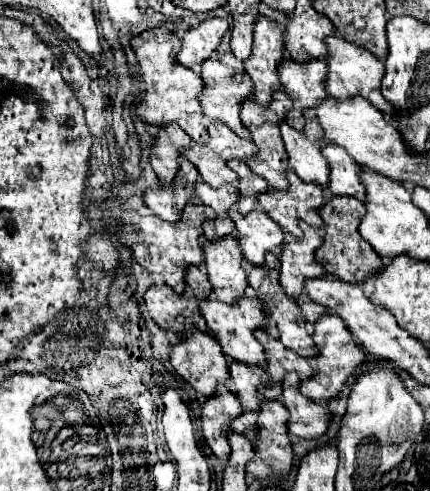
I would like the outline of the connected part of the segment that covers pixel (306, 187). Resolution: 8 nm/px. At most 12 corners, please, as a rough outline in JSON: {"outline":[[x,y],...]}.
{"outline":[[285,171],[289,189],[259,193],[263,209],[287,233],[297,221],[321,227],[323,187]]}

